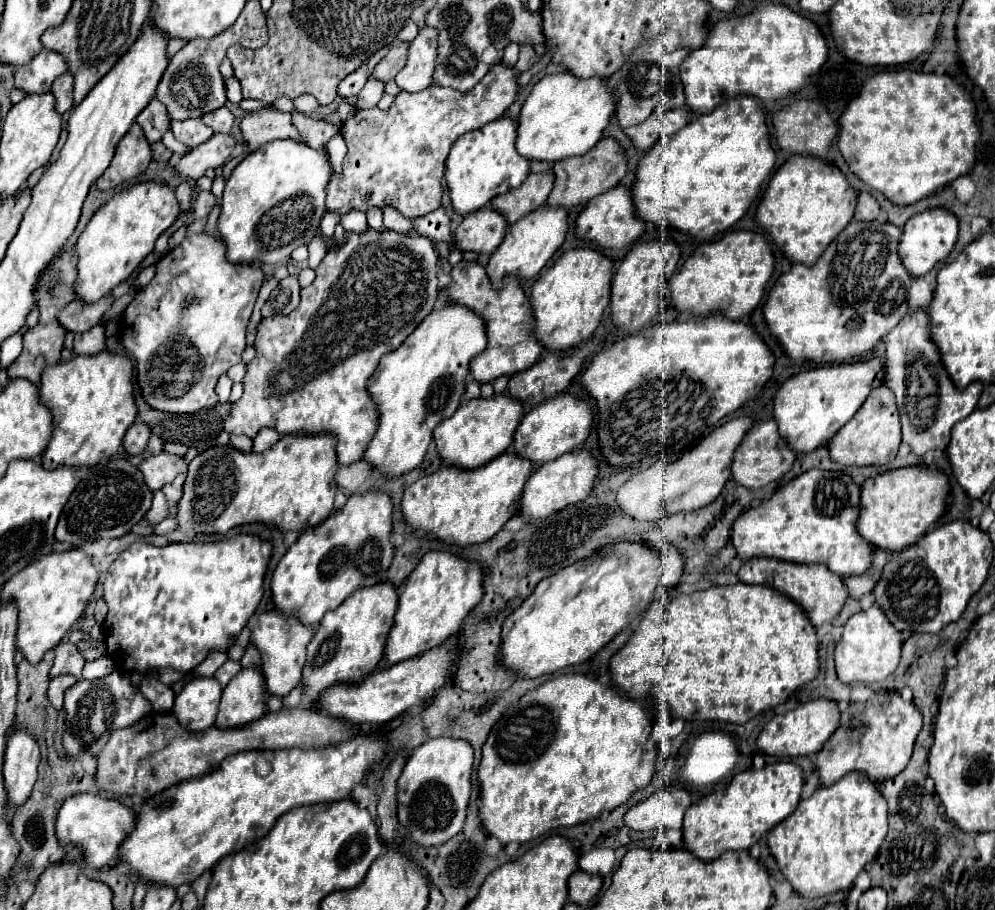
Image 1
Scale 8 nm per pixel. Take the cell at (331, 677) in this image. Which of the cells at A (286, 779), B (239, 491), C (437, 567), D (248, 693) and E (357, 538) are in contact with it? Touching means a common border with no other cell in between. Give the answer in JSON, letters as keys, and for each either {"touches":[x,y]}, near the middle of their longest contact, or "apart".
{"A":"apart","B":"apart","C":{"touches":[392,622]},"D":"apart","E":{"touches":[346,600]}}

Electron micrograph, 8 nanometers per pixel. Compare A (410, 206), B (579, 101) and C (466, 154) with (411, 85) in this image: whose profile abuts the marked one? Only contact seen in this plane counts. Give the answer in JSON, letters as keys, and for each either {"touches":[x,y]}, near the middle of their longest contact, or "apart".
{"A":{"touches":[416,91]},"B":"apart","C":"apart"}

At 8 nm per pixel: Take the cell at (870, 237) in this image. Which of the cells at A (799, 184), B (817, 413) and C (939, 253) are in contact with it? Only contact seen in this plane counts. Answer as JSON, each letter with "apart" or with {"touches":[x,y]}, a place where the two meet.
{"A":{"touches":[824,250]},"B":{"touches":[830,364]},"C":{"touches":[900,256]}}

